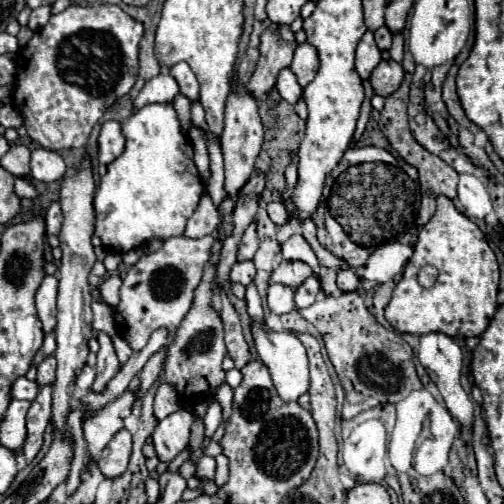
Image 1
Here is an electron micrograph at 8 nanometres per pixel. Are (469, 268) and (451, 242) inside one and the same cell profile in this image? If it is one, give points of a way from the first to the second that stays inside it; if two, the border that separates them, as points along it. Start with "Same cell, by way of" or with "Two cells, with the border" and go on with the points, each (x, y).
Same cell, by way of (467, 264)

